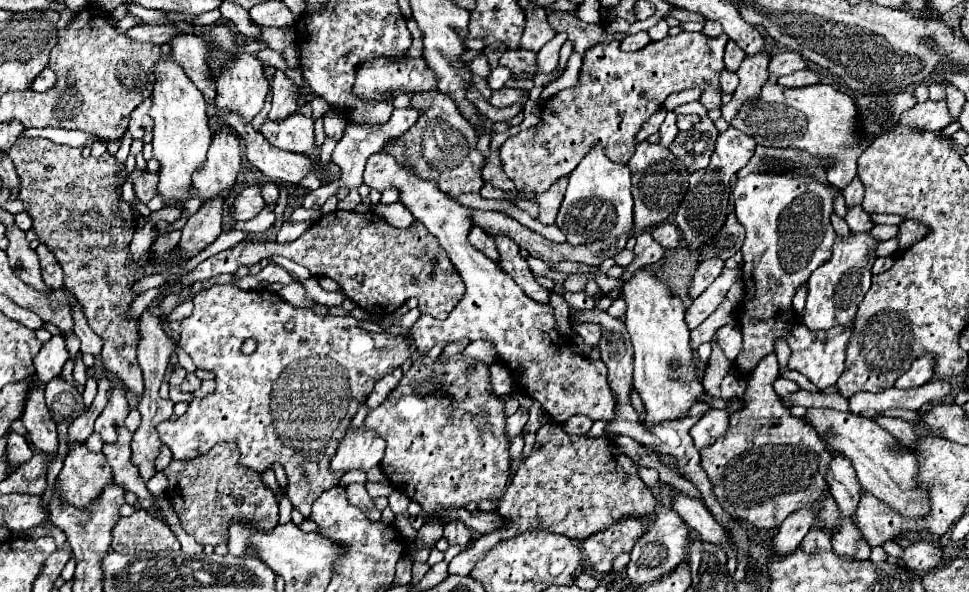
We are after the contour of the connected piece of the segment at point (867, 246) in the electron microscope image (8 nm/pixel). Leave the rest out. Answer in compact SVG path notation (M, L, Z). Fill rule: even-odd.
M851 232L847 238L837 236L831 258L821 264L807 280L809 296L805 310L799 316L807 328L827 330L831 326L851 326L857 308L871 286L871 268L877 258L877 244L879 240L875 240L869 232Z

